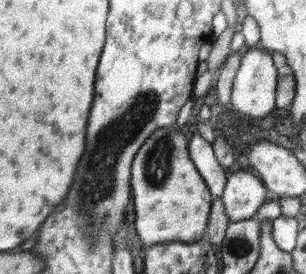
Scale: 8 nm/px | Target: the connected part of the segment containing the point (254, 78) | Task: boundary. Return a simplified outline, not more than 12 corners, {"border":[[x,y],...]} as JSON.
{"border":[[271,52],[242,54],[230,106],[260,121],[276,108]]}

